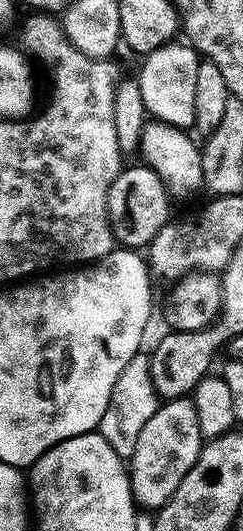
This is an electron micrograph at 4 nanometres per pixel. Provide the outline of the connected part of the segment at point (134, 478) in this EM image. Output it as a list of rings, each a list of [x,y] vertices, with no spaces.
[[[189,396],[163,400],[152,419],[141,428],[135,453],[128,459],[130,486],[135,502],[143,510],[157,511],[172,499],[176,487],[192,471],[196,459],[202,453],[204,439],[200,435],[200,423],[196,420],[196,407]]]

